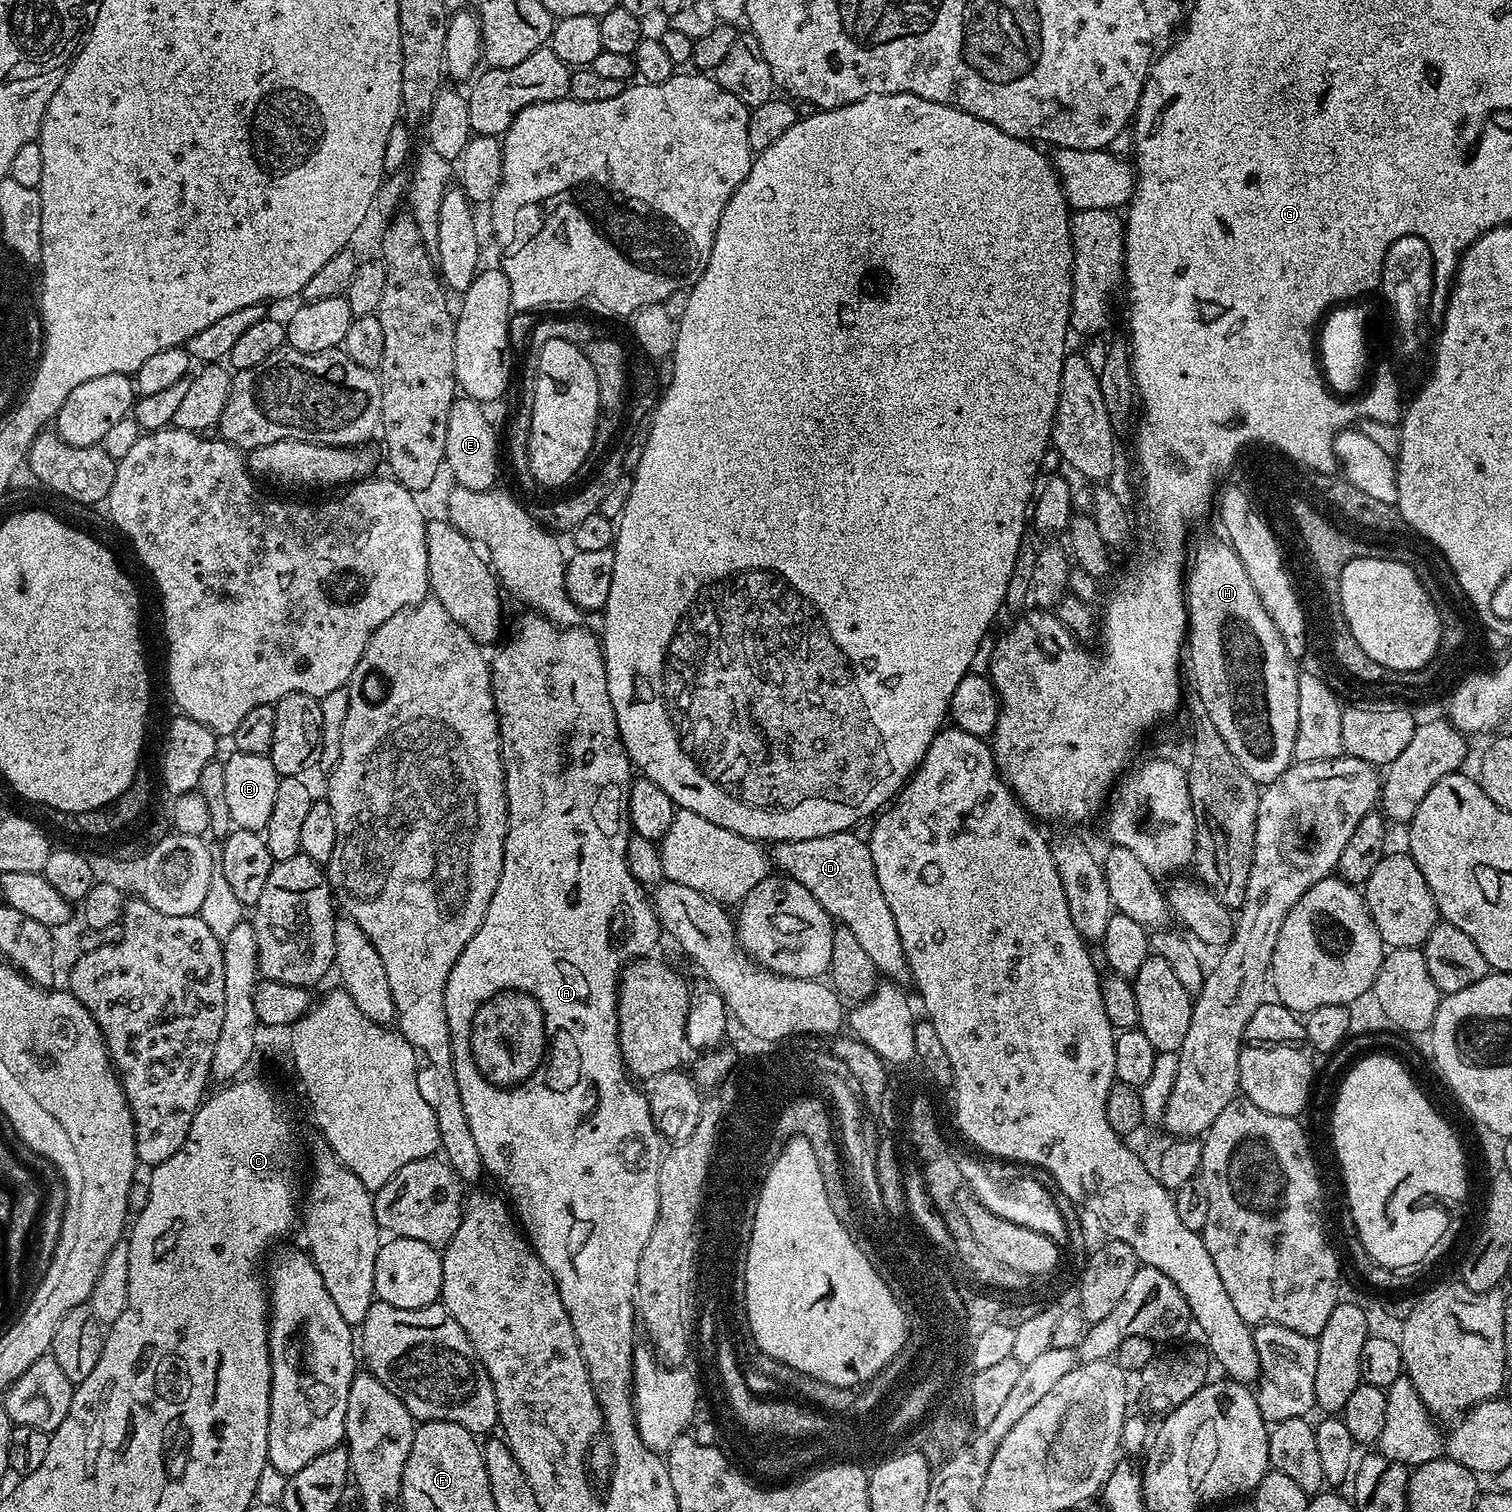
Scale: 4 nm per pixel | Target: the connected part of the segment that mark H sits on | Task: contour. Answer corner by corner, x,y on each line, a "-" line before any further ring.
1219,539
1200,540
1196,544
1196,549
1193,552
1191,549
1190,552
1190,563
1186,568
1186,603
1188,606
1186,657
1188,656
1189,662
1192,663
1192,680
1196,683
1195,695
1199,696
1204,712
1210,718
1210,722
1214,722
1218,734
1222,734
1222,742
1226,742
1226,746
1230,746
1230,754
1234,754
1238,766
1242,766
1242,770
1251,780
1255,780
1257,785
1267,786
1294,763
1294,738
1298,734
1298,682
1300,677
1298,668
1292,665
1295,664
1293,657
1288,655
1286,646
1282,642
1270,614
1266,614
1266,606
1262,606
1262,598
1258,598
1258,594
1254,590
1254,582
1250,580
1250,574
1246,574
1246,566
1242,566
1238,554
1227,539

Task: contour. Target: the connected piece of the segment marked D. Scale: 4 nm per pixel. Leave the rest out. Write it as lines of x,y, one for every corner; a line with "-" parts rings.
849,830
822,838
777,840
770,848
770,864
777,873
806,886
837,925
849,928
856,935
881,977
904,986
912,975
902,950
902,938
898,938
898,925
894,923
894,914
890,914
882,886
878,886
878,874
874,874
874,858
870,858
868,845
856,834

